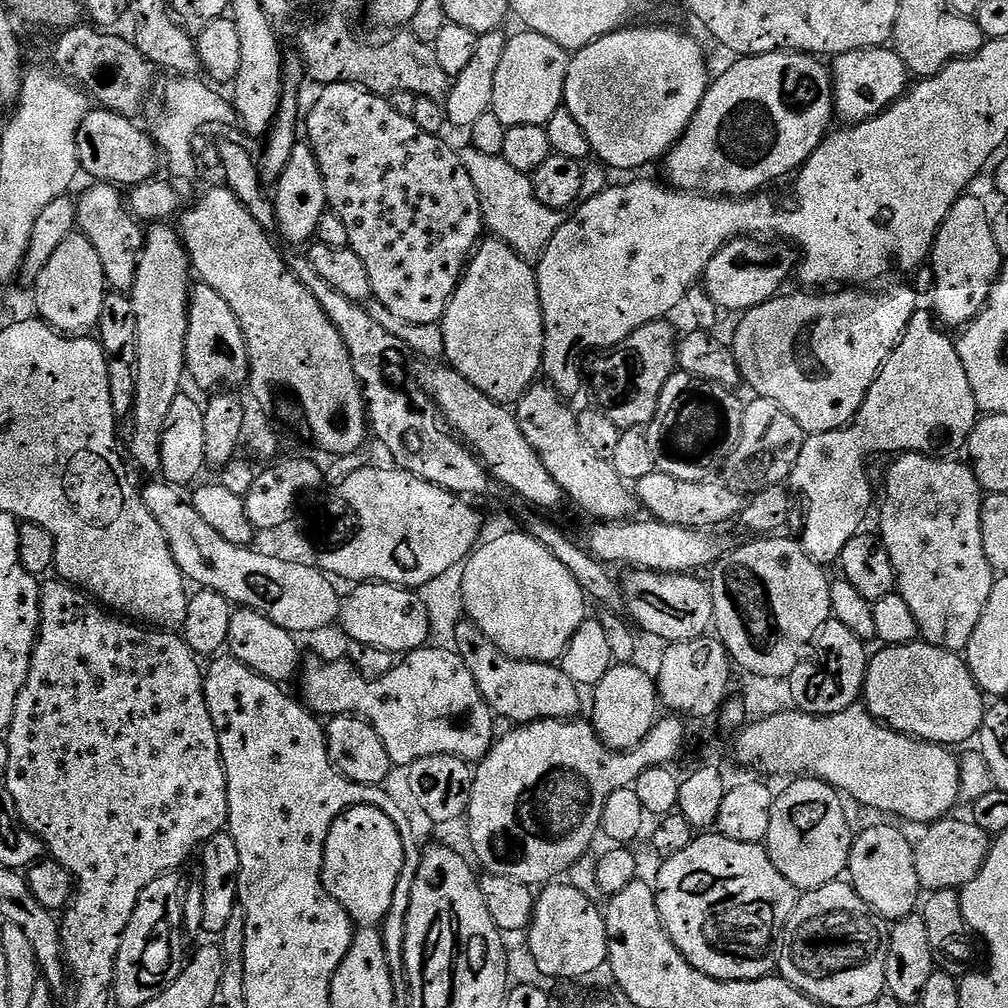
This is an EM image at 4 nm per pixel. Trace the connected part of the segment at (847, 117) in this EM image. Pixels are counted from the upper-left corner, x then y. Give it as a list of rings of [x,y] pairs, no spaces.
[[[888,46],[863,48],[847,52],[831,61],[834,112],[844,122],[869,120],[904,95],[910,84],[910,73],[902,58]]]

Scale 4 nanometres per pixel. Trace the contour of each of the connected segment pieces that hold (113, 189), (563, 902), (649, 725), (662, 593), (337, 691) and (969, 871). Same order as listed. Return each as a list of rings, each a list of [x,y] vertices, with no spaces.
[[[96,182],[90,186],[76,200],[77,227],[97,250],[98,258],[102,261],[105,283],[113,291],[129,293],[136,277],[137,259],[144,245],[143,229],[128,211],[123,195],[115,185]]]
[[[552,882],[539,889],[526,937],[532,960],[542,975],[556,980],[580,980],[607,965],[606,922],[595,902],[591,895],[580,893],[569,882]]]
[[[613,663],[611,670],[598,682],[592,696],[592,716],[590,723],[599,734],[600,740],[613,752],[628,752],[637,748],[648,737],[650,730],[656,727],[658,719],[658,693],[656,681],[635,663]]]
[[[632,570],[629,573],[622,580],[626,612],[641,633],[649,632],[663,642],[675,642],[693,640],[705,635],[713,627],[712,589],[705,581],[703,584],[695,580],[695,575],[675,572]]]
[[[425,646],[414,649],[394,664],[382,682],[375,683],[364,680],[352,663],[324,663],[317,658],[310,660],[309,664],[307,661],[302,668],[303,703],[320,718],[355,714],[370,726],[374,726],[374,730],[378,730],[378,738],[382,738],[386,746],[386,754],[390,754],[390,762],[397,769],[407,769],[414,762],[431,756],[457,756],[465,762],[479,762],[492,749],[494,713],[482,698],[474,682],[474,674],[466,670],[466,662],[462,662],[460,655],[451,647]]]
[[[945,818],[937,820],[925,827],[920,836],[920,841],[915,841],[916,857],[914,866],[918,870],[918,882],[921,889],[928,892],[938,890],[960,890],[976,877],[978,870],[988,857],[990,847],[990,834],[972,823],[971,819],[952,820]]]

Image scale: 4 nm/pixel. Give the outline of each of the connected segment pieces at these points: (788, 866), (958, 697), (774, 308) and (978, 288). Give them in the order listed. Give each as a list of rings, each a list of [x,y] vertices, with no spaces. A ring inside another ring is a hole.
[[[796,778],[784,793],[777,795],[770,810],[770,830],[766,847],[770,862],[792,883],[797,890],[811,890],[821,888],[827,884],[835,884],[847,873],[848,859],[854,839],[854,828],[848,825],[848,816],[844,813],[844,804],[841,793],[830,784],[815,778]]]
[[[927,642],[894,644],[879,650],[881,652],[868,661],[862,693],[862,703],[871,716],[895,732],[927,740],[930,744],[957,746],[979,733],[986,711],[986,696],[974,682],[963,655],[948,652]]]
[[[896,284],[893,288],[888,288],[885,292],[880,292],[877,296],[871,296],[868,290],[857,290],[855,287],[848,286],[843,290],[800,290],[804,292],[792,292],[789,296],[777,294],[771,300],[760,304],[756,308],[750,308],[739,317],[740,325],[736,328],[736,337],[730,340],[730,347],[736,356],[736,365],[740,367],[740,374],[743,383],[749,384],[753,388],[757,397],[778,402],[798,426],[802,426],[805,434],[813,432],[829,432],[835,428],[843,428],[852,423],[856,412],[862,406],[870,386],[876,380],[880,368],[888,360],[888,355],[896,349],[896,343],[900,341],[900,335],[904,332],[904,327],[908,324],[908,319],[918,311],[916,304],[916,292],[912,288],[907,288],[904,284]]]
[[[965,194],[954,202],[938,230],[930,253],[932,276],[936,279],[932,284],[931,311],[934,316],[936,311],[935,319],[941,325],[949,324],[944,326],[955,330],[963,329],[984,307],[992,283],[1000,276],[1002,263],[998,242],[994,242],[992,233],[990,208],[972,195]]]

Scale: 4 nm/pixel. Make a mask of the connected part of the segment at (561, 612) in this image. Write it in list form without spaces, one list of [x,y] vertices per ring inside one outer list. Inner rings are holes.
[[[519,530],[514,534],[507,534],[504,538],[494,542],[483,542],[463,562],[462,598],[467,619],[498,646],[510,658],[515,660],[529,660],[539,664],[556,664],[563,657],[568,648],[574,630],[582,626],[582,622],[589,615],[589,605],[578,582],[574,582],[574,574],[542,546],[533,536]]]

